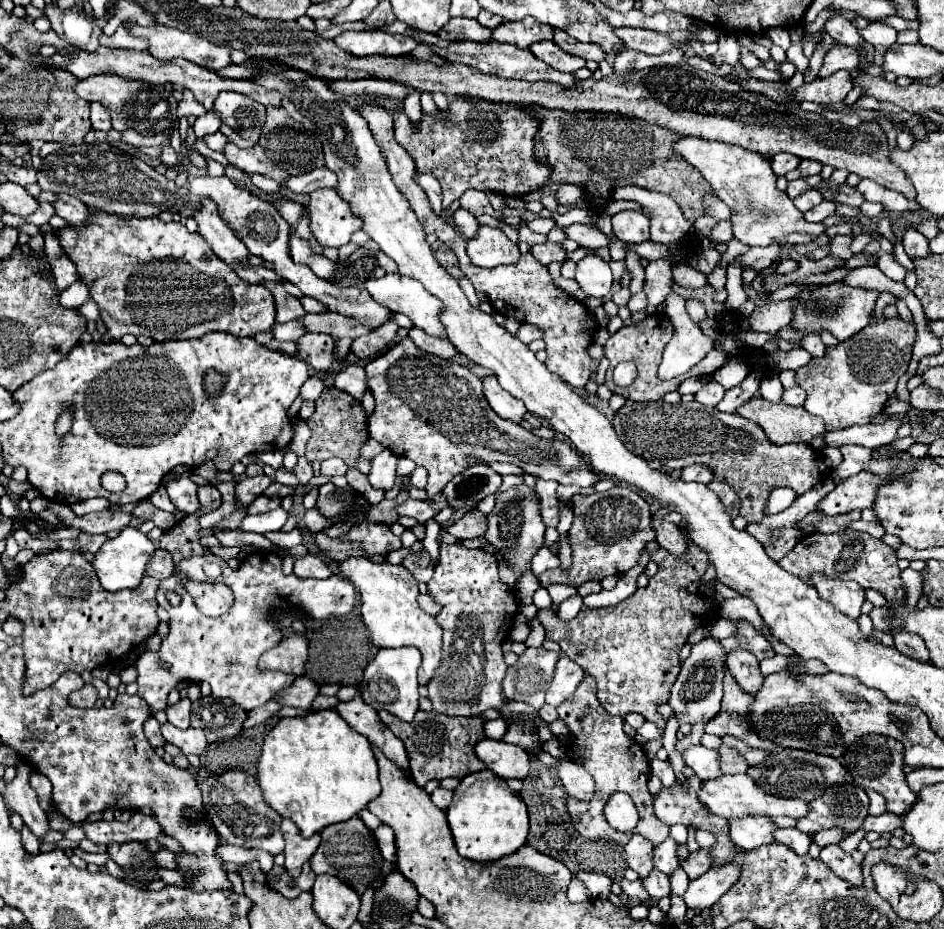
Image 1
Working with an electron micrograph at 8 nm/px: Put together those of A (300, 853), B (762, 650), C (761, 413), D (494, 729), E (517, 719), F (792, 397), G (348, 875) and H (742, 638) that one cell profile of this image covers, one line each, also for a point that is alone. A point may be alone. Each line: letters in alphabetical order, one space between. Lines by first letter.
A
B H
C
D
E
F
G

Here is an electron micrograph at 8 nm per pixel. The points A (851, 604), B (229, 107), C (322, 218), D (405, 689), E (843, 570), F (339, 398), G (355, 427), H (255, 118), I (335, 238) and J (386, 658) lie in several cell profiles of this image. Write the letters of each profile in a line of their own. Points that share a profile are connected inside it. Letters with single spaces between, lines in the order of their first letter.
A
B H
C I
D J
E
F G

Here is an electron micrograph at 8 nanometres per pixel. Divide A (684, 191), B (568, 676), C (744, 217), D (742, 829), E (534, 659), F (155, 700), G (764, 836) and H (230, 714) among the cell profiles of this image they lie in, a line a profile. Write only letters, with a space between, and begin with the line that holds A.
A
B
C
D G
E
F
H

